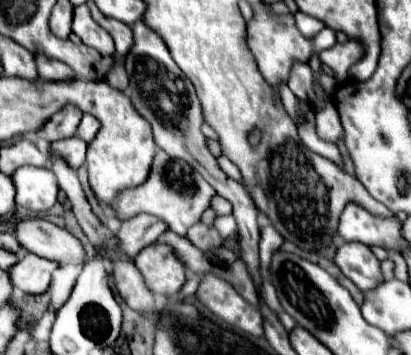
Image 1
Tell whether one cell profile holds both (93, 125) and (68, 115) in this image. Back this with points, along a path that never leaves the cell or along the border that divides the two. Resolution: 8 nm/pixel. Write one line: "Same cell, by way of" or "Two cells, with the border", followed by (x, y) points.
Two cells, with the border (76, 135), (84, 113)

